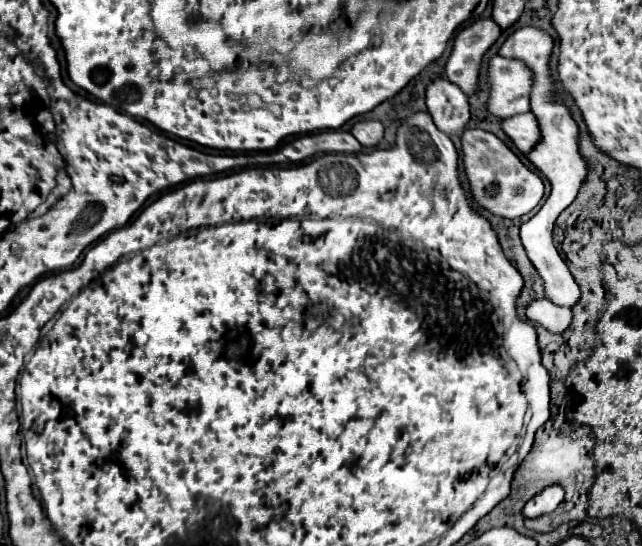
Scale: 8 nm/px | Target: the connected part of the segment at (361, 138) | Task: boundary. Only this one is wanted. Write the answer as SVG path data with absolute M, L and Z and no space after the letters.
M360 120L350 132L362 146L376 146L384 136L384 126L378 120Z

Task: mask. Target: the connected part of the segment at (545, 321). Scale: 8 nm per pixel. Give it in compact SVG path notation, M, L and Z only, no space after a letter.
M540 298L540 300L532 300L526 304L526 316L530 322L540 324L544 328L548 328L550 332L564 332L570 322L572 322L572 312L564 306L554 304L548 298Z

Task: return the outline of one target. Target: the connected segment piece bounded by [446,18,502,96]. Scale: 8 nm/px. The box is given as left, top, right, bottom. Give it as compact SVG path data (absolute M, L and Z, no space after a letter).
M478 18L456 34L454 48L446 62L446 76L460 86L464 94L470 96L476 92L482 56L496 42L500 32L500 26L492 18Z

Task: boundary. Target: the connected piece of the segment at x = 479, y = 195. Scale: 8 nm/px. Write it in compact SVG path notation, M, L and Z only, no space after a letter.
M466 130L462 136L462 164L472 200L500 218L520 218L528 214L544 196L544 182L494 134L486 130Z

